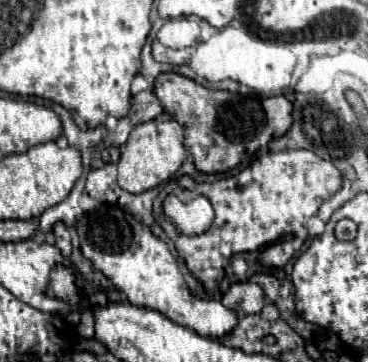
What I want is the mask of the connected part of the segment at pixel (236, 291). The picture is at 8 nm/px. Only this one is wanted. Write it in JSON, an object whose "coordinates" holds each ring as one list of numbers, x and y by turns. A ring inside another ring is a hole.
{"coordinates":[[233,283,225,295,223,295,223,305,231,307,233,311,243,311,243,313,259,313,263,309,263,289,255,283]]}

